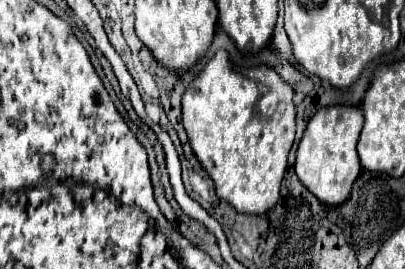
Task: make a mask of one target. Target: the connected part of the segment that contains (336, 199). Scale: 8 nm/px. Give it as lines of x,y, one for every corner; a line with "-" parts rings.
331,105
319,109
307,123
305,135
299,143
295,173
301,183
325,205
341,205
347,201
355,179
361,173
357,157
357,139
363,127
363,111
359,107

